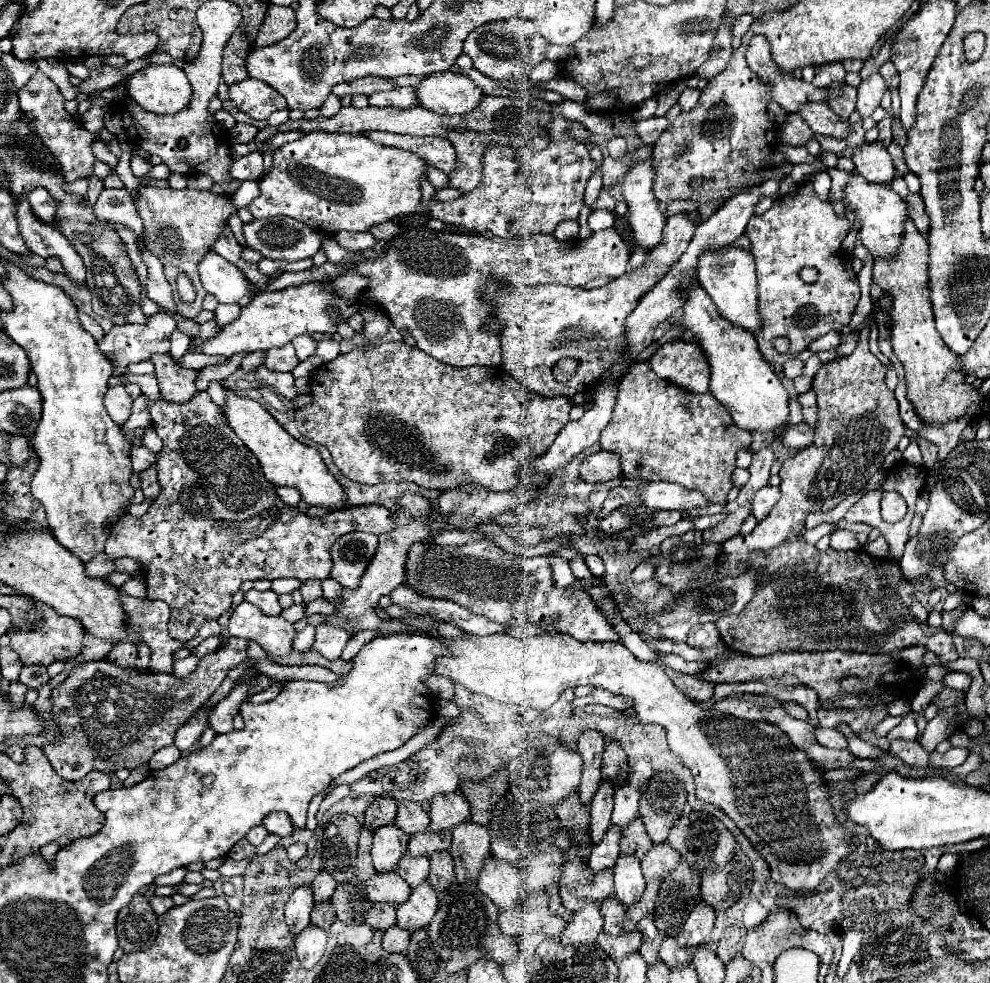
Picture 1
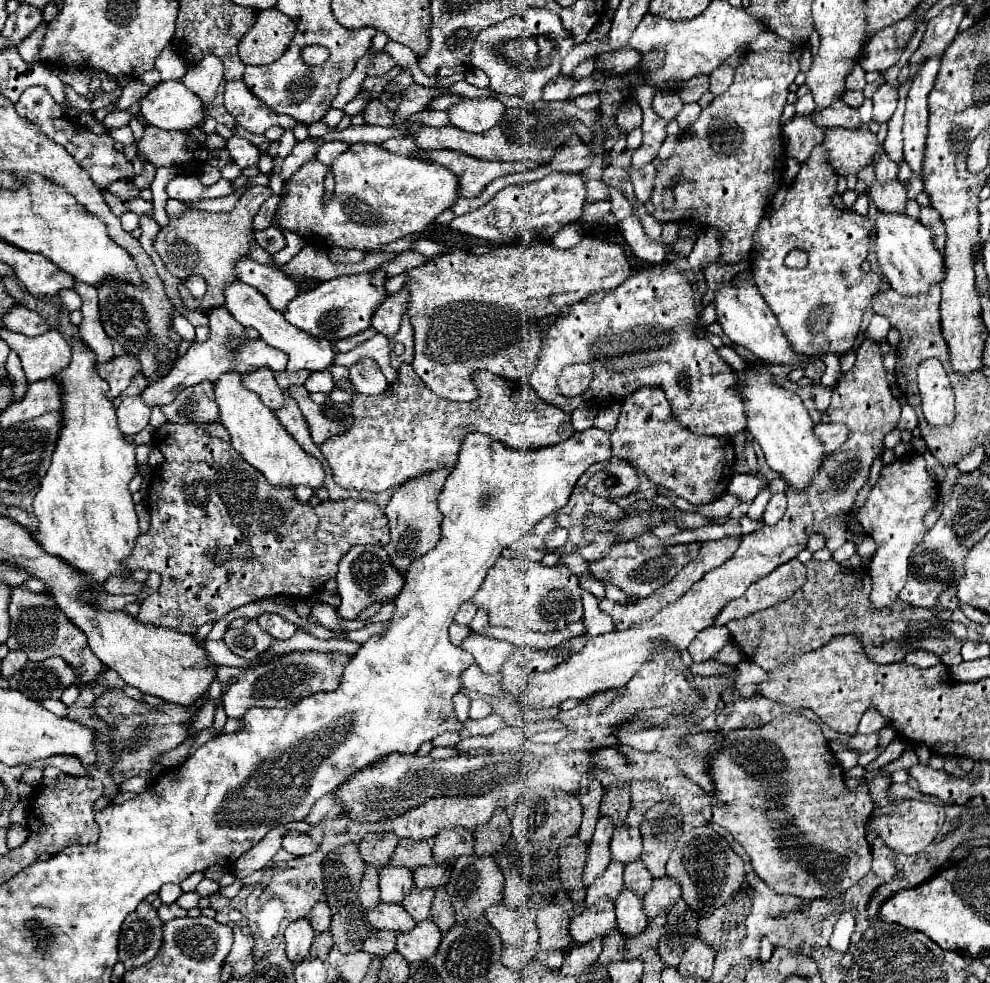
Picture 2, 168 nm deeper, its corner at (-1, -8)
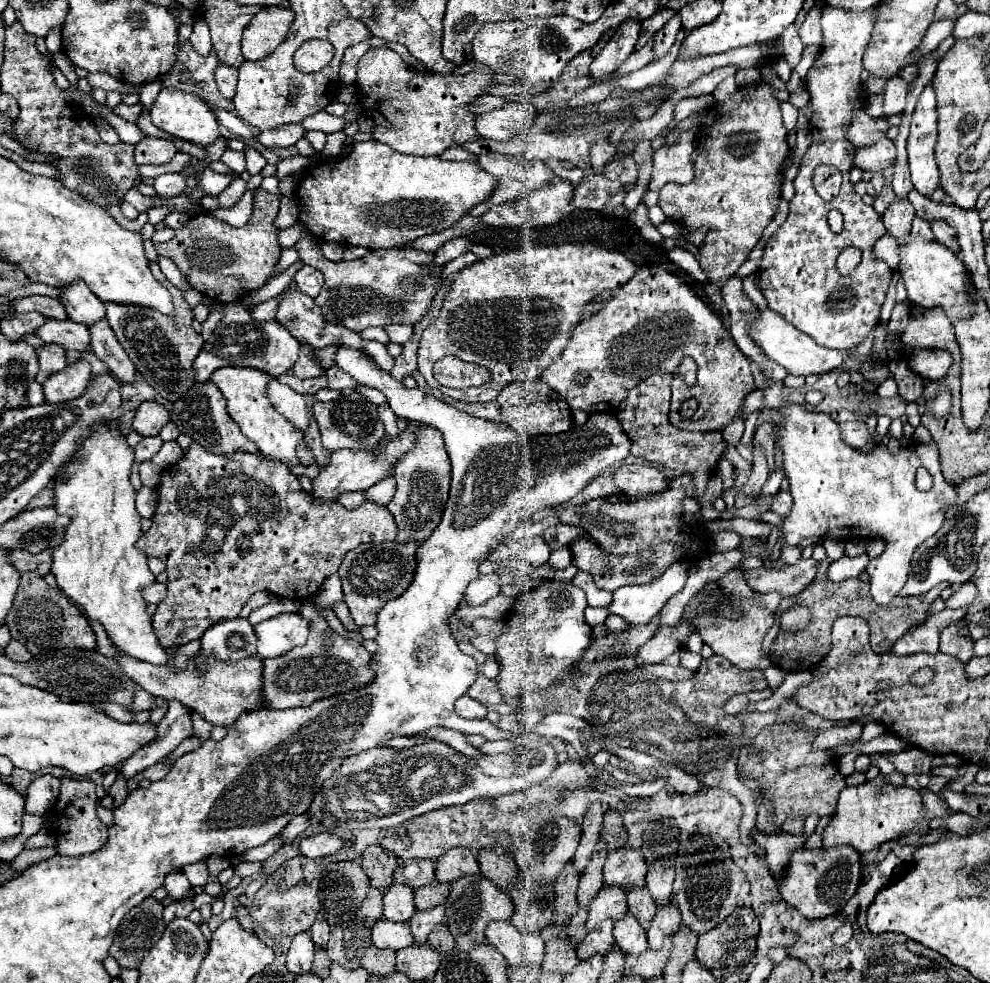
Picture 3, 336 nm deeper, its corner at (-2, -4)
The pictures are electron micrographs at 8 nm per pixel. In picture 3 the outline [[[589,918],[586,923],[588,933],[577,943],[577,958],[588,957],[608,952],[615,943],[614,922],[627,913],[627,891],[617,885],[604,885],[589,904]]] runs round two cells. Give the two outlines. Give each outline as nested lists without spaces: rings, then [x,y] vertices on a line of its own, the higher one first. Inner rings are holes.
[[[604,885],[589,904],[586,931],[598,928],[602,921],[617,922],[627,913],[627,891],[617,885]]]
[[[606,920],[602,921],[598,928],[589,931],[585,937],[575,943],[577,944],[577,958],[588,960],[588,957],[596,953],[604,955],[609,949],[612,949],[615,943],[613,929],[614,922]]]

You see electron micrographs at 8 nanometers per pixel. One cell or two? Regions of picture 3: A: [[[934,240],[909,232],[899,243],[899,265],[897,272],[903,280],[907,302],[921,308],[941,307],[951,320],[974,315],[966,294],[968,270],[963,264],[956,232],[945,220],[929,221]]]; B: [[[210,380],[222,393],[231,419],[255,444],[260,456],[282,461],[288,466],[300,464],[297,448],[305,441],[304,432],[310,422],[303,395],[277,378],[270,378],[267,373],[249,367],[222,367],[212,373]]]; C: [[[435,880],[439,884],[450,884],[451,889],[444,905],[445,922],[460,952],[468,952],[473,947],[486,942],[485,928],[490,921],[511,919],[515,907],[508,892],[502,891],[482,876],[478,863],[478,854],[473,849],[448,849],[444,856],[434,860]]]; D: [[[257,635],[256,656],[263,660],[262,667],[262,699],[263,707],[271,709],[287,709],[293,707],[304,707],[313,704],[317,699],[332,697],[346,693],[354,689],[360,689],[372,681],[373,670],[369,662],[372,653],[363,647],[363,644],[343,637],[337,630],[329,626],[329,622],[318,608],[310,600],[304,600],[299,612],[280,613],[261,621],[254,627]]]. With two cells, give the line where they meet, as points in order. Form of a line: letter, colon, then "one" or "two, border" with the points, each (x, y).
A: two, border (934, 240), (944, 244), (958, 255)
B: two, border (270, 378), (265, 386), (266, 396), (270, 404), (299, 431), (303, 432)
C: two, border (480, 874), (461, 875), (449, 883)
D: two, border (299, 611), (309, 623), (306, 641), (277, 656), (264, 659)

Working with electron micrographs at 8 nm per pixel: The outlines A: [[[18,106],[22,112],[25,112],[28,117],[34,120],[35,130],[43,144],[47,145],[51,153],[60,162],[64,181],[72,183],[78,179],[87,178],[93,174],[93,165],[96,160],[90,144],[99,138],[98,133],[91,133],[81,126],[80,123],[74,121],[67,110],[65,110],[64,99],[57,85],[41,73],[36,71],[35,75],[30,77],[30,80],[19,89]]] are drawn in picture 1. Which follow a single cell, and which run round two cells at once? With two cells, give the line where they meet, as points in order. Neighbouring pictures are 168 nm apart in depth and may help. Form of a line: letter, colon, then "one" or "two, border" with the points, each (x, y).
A: one

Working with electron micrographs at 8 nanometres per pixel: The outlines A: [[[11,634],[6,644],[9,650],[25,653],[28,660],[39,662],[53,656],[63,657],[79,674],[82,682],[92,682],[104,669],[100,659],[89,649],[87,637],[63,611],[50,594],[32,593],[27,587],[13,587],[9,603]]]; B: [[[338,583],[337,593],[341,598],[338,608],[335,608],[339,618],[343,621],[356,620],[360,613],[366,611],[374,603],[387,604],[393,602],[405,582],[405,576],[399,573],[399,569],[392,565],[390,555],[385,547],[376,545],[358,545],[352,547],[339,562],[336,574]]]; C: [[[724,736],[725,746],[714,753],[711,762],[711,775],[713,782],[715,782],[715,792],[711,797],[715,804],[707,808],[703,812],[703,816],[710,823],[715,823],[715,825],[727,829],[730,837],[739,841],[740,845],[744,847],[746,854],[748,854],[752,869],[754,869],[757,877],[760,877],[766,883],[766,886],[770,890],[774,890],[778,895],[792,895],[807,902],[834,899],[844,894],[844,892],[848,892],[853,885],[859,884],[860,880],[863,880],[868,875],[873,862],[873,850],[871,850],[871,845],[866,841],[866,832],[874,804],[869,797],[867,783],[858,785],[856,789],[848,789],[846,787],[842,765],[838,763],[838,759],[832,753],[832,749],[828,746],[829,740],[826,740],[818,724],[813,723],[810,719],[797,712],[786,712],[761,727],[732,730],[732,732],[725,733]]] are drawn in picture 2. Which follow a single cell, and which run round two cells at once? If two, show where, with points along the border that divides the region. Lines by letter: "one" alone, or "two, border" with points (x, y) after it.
A: one
B: one
C: one

